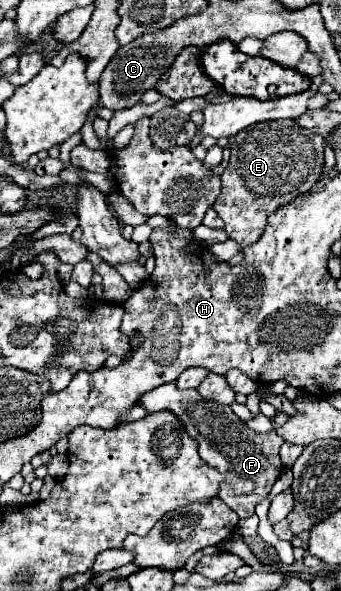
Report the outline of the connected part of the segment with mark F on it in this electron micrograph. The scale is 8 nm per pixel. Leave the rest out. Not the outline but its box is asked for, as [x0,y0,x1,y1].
[139,381,283,519]

